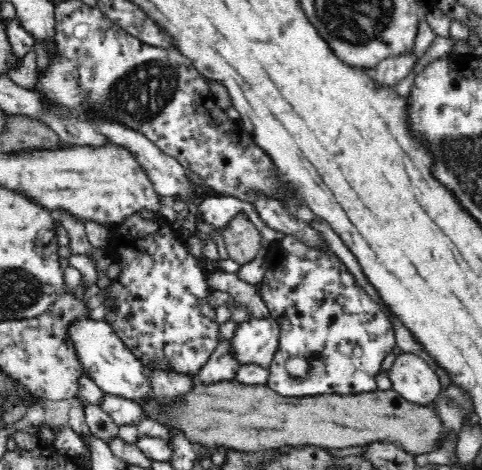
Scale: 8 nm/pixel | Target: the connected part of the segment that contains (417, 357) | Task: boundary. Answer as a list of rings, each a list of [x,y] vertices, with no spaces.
[[[402,352],[388,373],[395,391],[422,406],[431,403],[442,387],[430,360],[420,353]]]

